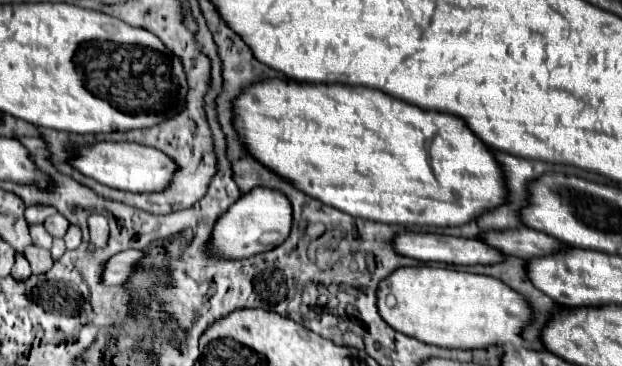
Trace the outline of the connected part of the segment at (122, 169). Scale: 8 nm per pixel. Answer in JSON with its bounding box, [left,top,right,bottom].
[67,142,175,194]

